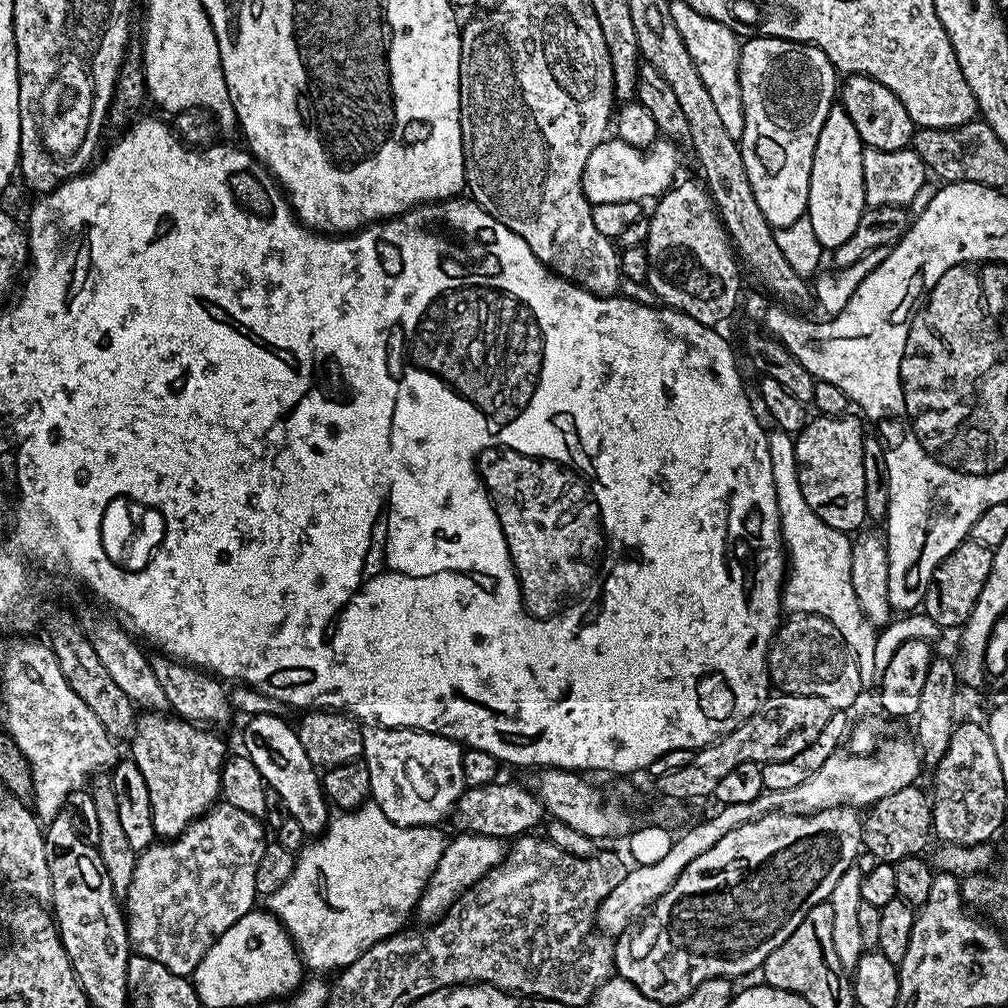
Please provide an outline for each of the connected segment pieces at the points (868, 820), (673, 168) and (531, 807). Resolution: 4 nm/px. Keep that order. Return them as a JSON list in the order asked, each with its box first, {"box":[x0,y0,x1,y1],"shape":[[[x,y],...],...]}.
[{"box":[863,783,933,864],"shape":[[[915,783],[889,794],[867,809],[863,817],[864,843],[863,847],[876,862],[897,864],[907,856],[921,855],[933,839],[932,801],[927,791],[923,792]]]},{"box":[580,138,680,205],"shape":[[[605,138],[598,146],[594,146],[594,150],[590,153],[590,158],[586,158],[586,166],[582,170],[580,181],[586,198],[593,205],[602,202],[655,201],[677,183],[676,171],[680,168],[680,152],[675,147],[679,148],[668,138],[657,139],[656,143],[647,149],[635,148],[619,138]]]},{"box":[450,782,545,840],"shape":[[[497,782],[484,787],[465,789],[456,807],[453,808],[450,820],[460,832],[510,840],[533,831],[535,829],[533,827],[538,824],[540,826],[545,814],[544,805],[529,787],[526,789],[516,784]]]}]

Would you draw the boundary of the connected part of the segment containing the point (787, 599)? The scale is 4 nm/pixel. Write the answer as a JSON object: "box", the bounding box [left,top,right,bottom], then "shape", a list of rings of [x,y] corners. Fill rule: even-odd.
{"box":[768,431,878,689],"shape":[[[769,431],[768,449],[776,486],[780,534],[784,537],[786,549],[783,607],[792,614],[805,612],[826,618],[826,622],[830,622],[830,626],[842,634],[842,642],[846,642],[858,662],[861,689],[875,689],[878,677],[874,672],[874,648],[878,628],[862,614],[862,606],[858,606],[858,597],[854,595],[854,585],[850,582],[852,542],[849,533],[826,526],[826,522],[822,522],[822,518],[818,518],[818,514],[806,506],[802,486],[798,486],[795,439],[787,432]]]}

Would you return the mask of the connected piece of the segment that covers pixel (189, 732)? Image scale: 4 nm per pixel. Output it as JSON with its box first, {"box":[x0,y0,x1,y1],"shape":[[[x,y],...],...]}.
{"box":[130,710,226,837],"shape":[[[151,710],[145,711],[137,719],[136,733],[130,741],[130,747],[132,747],[130,759],[138,766],[138,770],[142,770],[142,778],[146,778],[146,791],[150,793],[152,825],[157,837],[181,836],[199,816],[203,816],[221,799],[220,775],[224,769],[226,751],[224,752],[223,740],[212,732],[215,731],[190,724],[187,720],[179,719],[175,715],[164,715]]]}

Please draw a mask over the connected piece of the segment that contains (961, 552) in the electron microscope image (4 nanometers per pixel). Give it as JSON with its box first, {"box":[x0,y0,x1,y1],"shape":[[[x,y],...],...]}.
{"box":[922,538,993,630],"shape":[[[969,538],[959,544],[934,570],[928,580],[922,612],[932,618],[941,630],[959,629],[970,618],[974,602],[978,602],[978,596],[982,594],[982,586],[986,586],[986,578],[990,578],[992,554],[993,549]]]}

